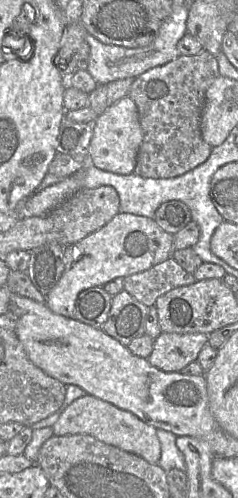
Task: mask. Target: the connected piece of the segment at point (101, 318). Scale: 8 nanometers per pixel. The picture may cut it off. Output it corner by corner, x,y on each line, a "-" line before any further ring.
102,286
82,290
75,302
74,319
101,328
109,316
112,296

